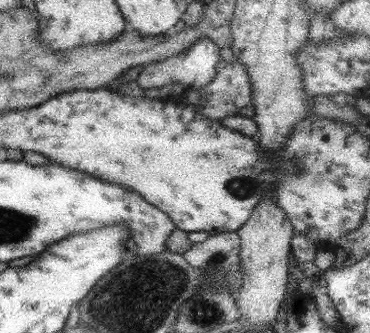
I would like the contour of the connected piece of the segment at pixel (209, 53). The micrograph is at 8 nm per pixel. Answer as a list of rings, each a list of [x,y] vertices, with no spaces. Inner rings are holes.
[[[202,37],[188,47],[182,55],[166,58],[160,62],[152,62],[144,65],[144,68],[138,73],[135,81],[140,88],[147,91],[149,88],[160,88],[164,84],[182,83],[186,90],[198,90],[200,87],[206,87],[206,84],[212,81],[216,73],[216,63],[220,59],[219,48],[209,38]]]

